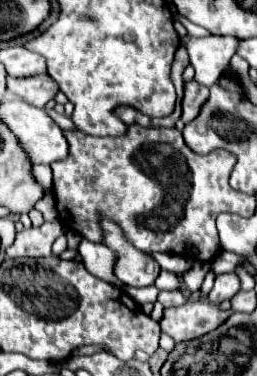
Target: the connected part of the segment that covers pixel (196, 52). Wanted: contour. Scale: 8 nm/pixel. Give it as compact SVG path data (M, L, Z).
M183 37L181 45L187 47L191 65L195 67L195 81L199 85L211 87L229 65L241 39L237 37Z

